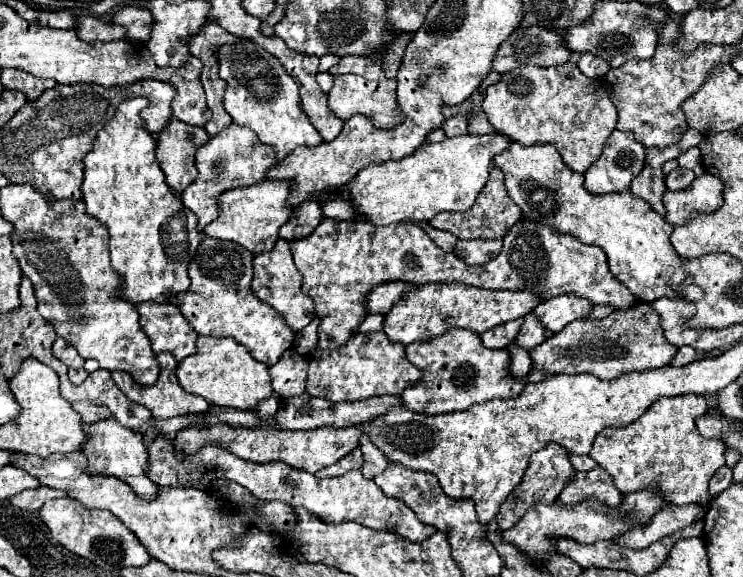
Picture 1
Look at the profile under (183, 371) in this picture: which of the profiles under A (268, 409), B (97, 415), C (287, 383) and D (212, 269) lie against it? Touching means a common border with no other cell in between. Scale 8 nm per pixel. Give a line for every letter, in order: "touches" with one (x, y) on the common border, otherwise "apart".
A: touches (262, 400)
B: apart
C: touches (270, 380)
D: touches (238, 343)

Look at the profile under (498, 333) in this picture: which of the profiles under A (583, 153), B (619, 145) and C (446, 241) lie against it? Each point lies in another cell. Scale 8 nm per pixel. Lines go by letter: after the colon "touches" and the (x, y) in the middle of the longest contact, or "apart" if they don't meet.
A: apart
B: apart
C: apart

